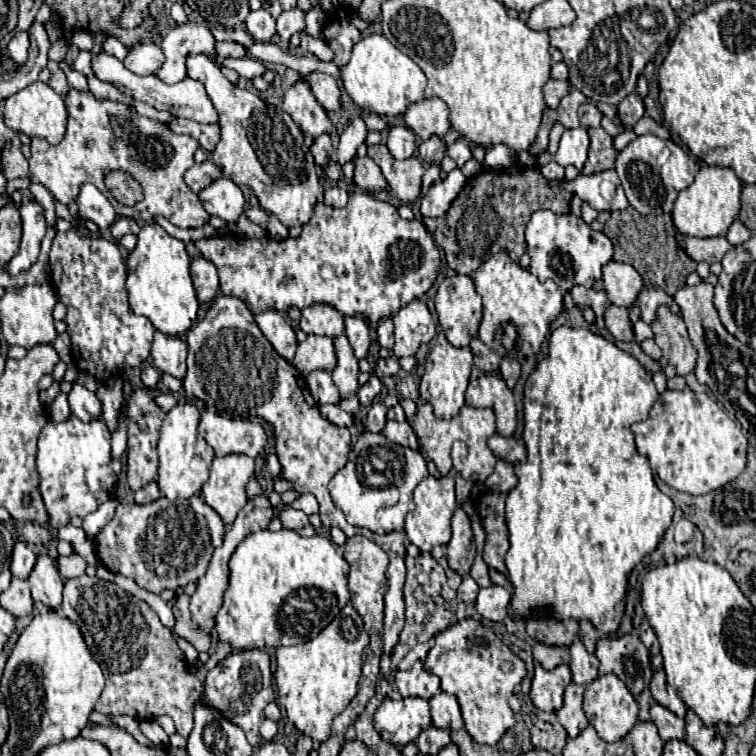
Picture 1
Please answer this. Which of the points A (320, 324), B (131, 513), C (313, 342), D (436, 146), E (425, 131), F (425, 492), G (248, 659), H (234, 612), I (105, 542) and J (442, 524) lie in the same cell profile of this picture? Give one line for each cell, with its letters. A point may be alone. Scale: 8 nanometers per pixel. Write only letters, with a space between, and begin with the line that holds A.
A
B I
C
D
E
F J
G
H

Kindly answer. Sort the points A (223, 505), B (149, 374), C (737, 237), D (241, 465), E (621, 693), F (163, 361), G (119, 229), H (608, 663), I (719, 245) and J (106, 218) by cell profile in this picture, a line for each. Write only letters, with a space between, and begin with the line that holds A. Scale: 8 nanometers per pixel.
A D
B
C
E
F
G
H
I
J

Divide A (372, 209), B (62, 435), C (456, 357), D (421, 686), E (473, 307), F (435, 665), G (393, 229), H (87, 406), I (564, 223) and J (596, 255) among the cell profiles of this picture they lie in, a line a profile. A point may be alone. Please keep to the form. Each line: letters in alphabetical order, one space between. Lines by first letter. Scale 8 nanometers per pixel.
A G
B
C
D
E
F
H
I J

